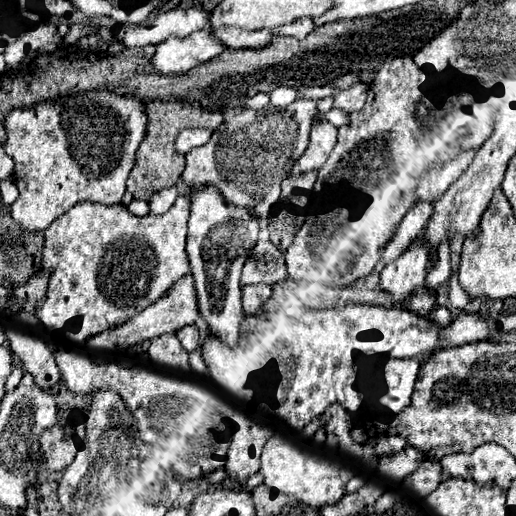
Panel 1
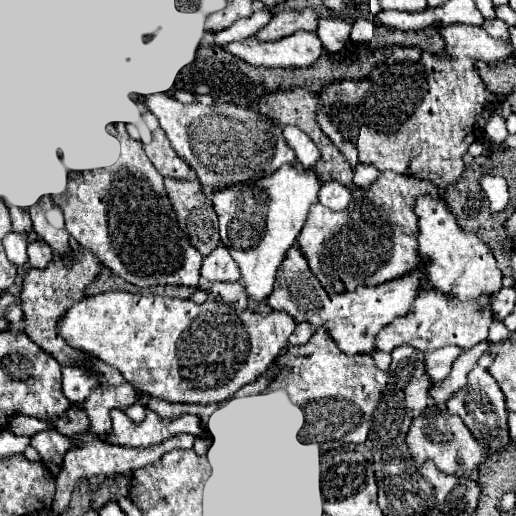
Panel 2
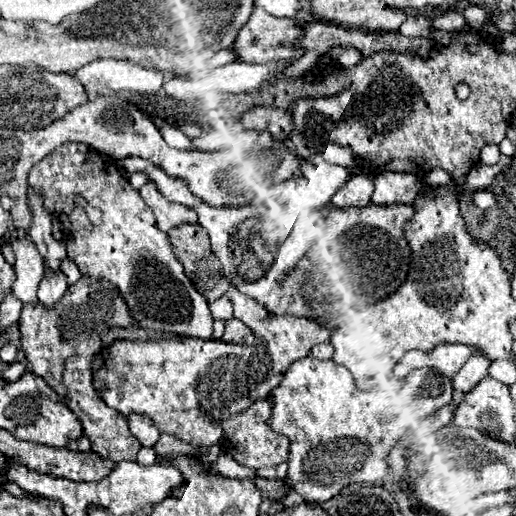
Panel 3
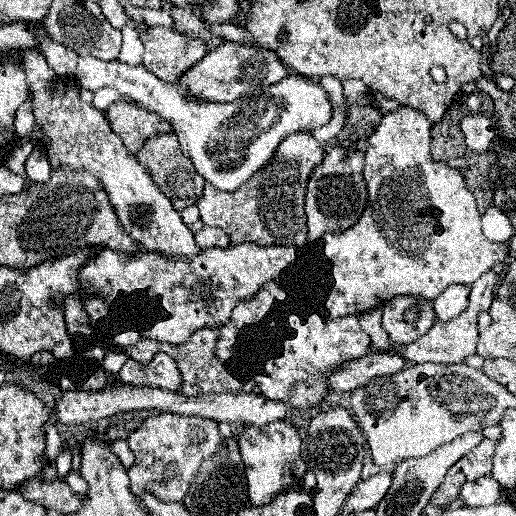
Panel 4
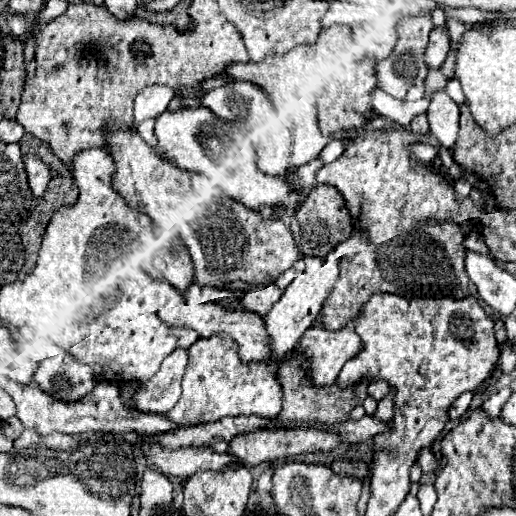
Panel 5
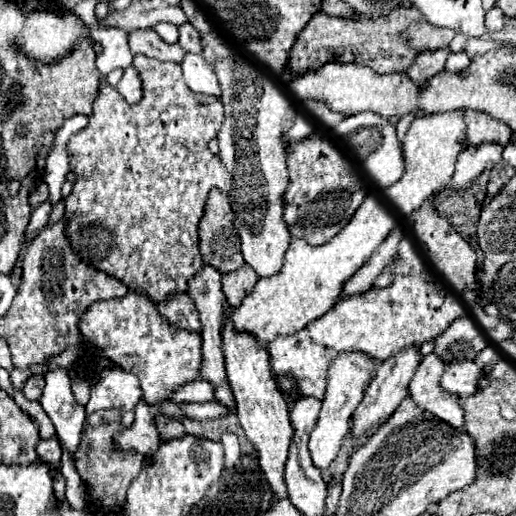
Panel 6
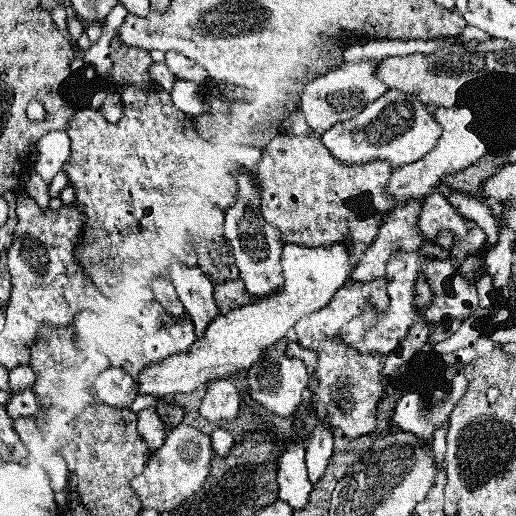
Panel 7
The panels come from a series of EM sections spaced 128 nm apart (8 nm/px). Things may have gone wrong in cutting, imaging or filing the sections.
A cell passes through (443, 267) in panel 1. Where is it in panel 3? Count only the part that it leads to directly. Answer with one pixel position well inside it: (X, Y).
(55, 285)

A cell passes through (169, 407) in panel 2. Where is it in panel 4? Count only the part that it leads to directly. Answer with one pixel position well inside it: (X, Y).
(202, 374)

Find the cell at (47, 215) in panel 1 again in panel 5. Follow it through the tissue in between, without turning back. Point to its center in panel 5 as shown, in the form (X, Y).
(85, 59)

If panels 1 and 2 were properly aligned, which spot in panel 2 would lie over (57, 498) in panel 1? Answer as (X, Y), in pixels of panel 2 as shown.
(445, 490)

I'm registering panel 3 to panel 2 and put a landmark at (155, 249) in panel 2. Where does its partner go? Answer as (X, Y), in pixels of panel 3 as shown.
(161, 292)

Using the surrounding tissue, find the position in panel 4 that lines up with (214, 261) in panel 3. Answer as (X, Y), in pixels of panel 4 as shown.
(185, 165)

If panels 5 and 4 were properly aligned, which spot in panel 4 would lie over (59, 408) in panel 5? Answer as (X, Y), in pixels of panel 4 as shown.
(421, 338)

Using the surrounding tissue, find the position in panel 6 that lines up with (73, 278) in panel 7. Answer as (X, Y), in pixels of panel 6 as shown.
(83, 266)

